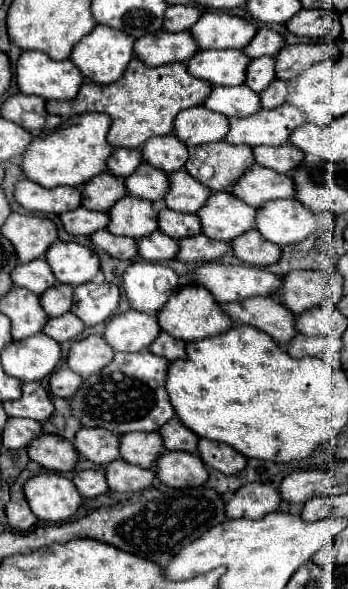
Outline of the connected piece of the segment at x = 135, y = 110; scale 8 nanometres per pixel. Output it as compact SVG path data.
M133 58L117 82L109 86L97 86L93 82L83 82L77 98L69 102L47 102L47 112L69 118L83 112L103 112L111 116L113 124L107 134L107 142L113 148L141 148L151 136L165 136L173 132L173 120L181 110L203 104L209 96L211 84L197 80L185 72L185 64L165 64L157 68L147 68L141 60Z

